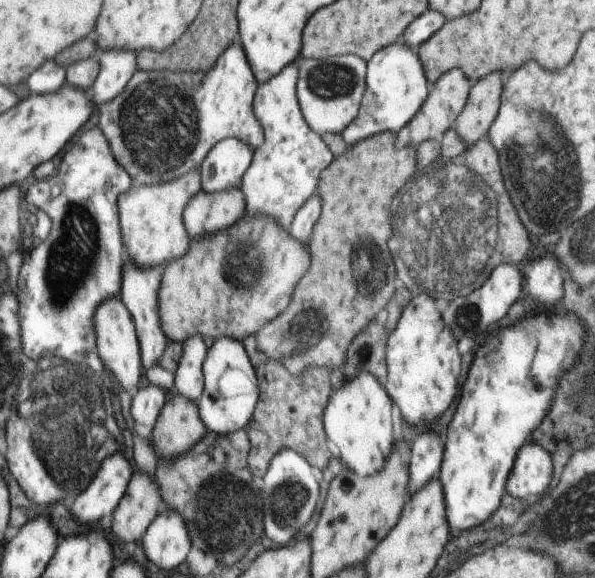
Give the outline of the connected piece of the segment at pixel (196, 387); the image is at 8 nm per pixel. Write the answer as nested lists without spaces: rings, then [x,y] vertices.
[[[195,334],[184,340],[176,370],[173,372],[173,392],[196,402],[202,394],[202,371],[206,346],[202,336]]]

